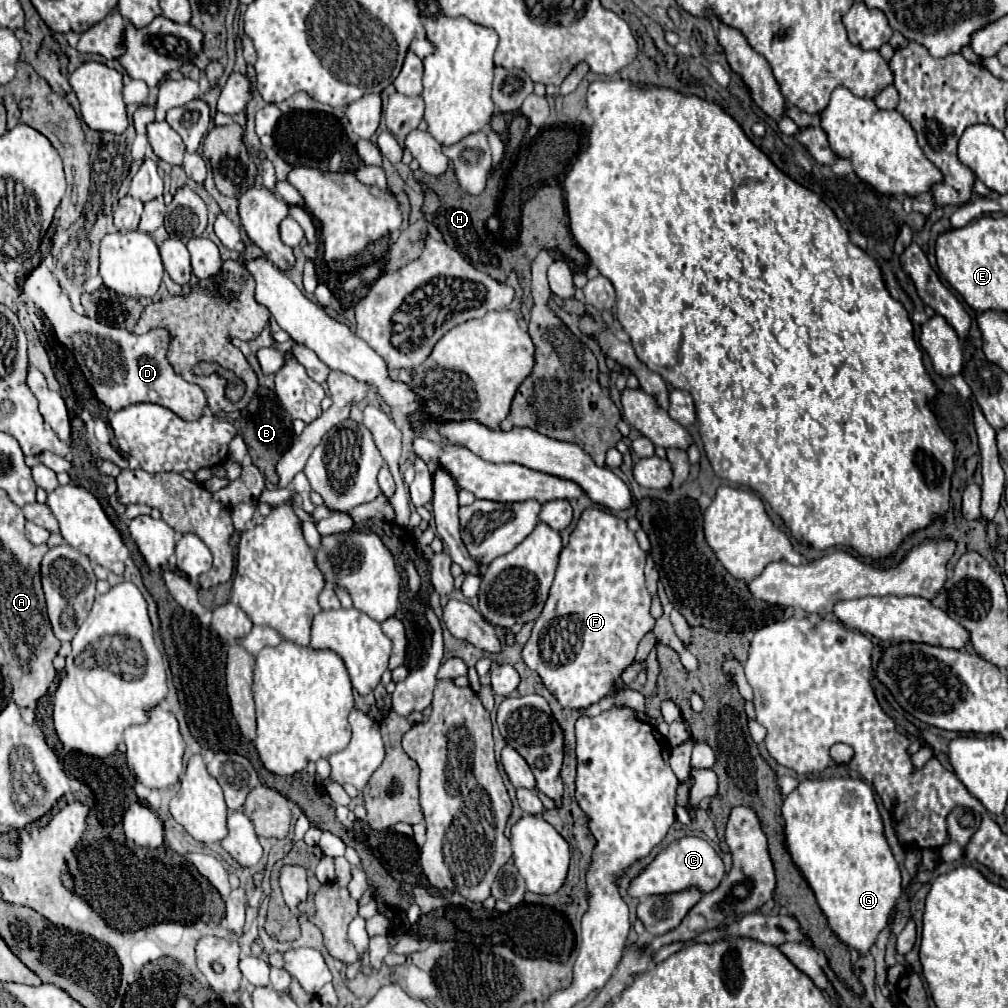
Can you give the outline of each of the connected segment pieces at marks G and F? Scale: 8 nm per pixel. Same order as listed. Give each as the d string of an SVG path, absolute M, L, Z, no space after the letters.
M806 779L802 781L782 805L784 819L784 843L786 849L814 891L822 913L828 919L830 929L838 939L856 949L860 955L866 955L868 949L876 943L880 931L888 927L890 913L894 911L900 895L900 869L886 843L882 817L878 813L874 793L862 779Z
M590 507L580 515L568 545L560 553L556 579L546 605L534 621L532 633L522 649L524 663L540 675L546 689L564 709L582 709L610 695L622 667L634 659L640 639L654 627L656 621L650 615L652 597L644 583L644 561L644 551L622 517L600 507Z

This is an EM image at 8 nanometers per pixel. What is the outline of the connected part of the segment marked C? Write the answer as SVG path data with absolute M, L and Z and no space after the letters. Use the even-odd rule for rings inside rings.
M684 837L680 841L674 841L670 847L666 847L648 867L646 871L632 881L630 895L632 897L648 897L648 895L662 895L662 893L678 893L690 887L700 889L702 893L714 891L722 879L724 879L724 863L720 855L700 837Z

